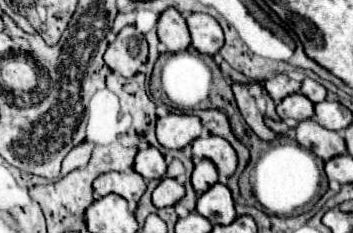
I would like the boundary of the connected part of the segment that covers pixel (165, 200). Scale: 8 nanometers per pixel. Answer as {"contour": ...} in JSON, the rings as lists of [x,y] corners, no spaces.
{"contour":[[[163,178],[159,186],[153,190],[153,204],[157,208],[173,206],[183,198],[183,194],[185,194],[185,188],[179,182],[175,182],[173,178]]]}

